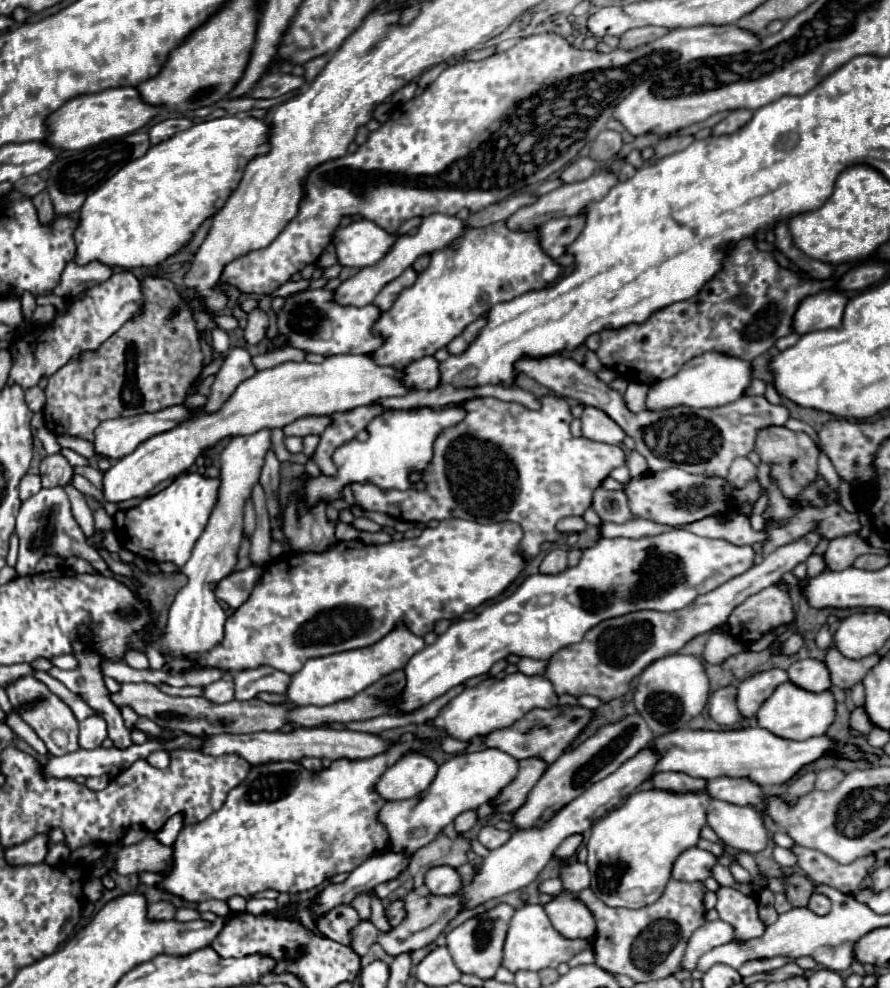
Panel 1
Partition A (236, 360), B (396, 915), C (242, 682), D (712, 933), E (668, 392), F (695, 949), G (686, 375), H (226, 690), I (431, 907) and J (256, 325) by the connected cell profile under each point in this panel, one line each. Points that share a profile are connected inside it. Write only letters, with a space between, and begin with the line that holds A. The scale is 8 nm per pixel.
A
B
C
D F
E G
H
I
J

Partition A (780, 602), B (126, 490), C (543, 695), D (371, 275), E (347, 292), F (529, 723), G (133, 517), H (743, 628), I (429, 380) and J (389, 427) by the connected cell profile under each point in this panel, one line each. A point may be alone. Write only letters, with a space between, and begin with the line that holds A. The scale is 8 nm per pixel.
A H
B
C
D E
F
G
I
J

